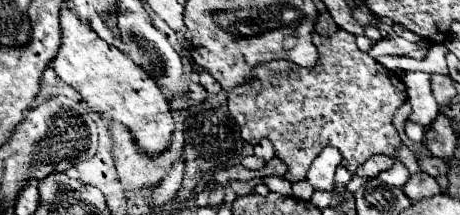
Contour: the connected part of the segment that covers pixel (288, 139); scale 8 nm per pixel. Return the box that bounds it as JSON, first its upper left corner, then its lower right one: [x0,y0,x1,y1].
[228,30,407,182]

